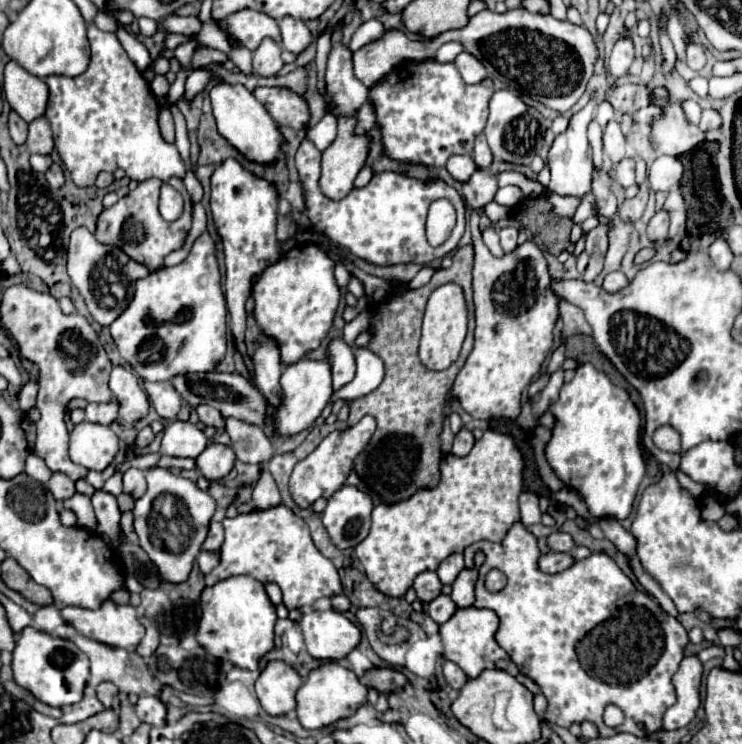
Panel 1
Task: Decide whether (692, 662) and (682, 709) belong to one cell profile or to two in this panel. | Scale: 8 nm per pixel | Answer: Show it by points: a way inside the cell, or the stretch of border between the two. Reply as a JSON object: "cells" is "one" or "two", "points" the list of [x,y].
{"cells":"one","points":[[686,685]]}

